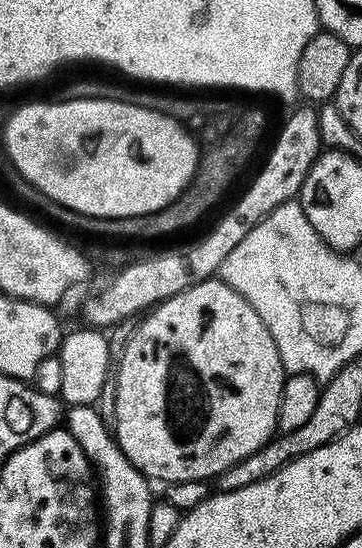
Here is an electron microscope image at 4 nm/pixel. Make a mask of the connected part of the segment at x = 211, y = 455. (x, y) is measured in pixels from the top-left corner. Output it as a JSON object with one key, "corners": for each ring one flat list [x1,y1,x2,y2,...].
{"corners":[[218,277,207,278,146,311,132,332,130,340,125,344,121,372,117,379,116,426,113,429,115,439,125,456,142,474,146,474,148,479,160,478,163,484,181,480,213,480,221,472,225,472,225,468,237,464,237,460,245,460,245,456,257,452,257,448,271,441,277,430,277,412,281,404,284,377,285,371,281,364,281,356,277,352,277,344,273,336,269,336,269,328,265,328,261,316,257,316,251,303,244,300,229,283]]}

